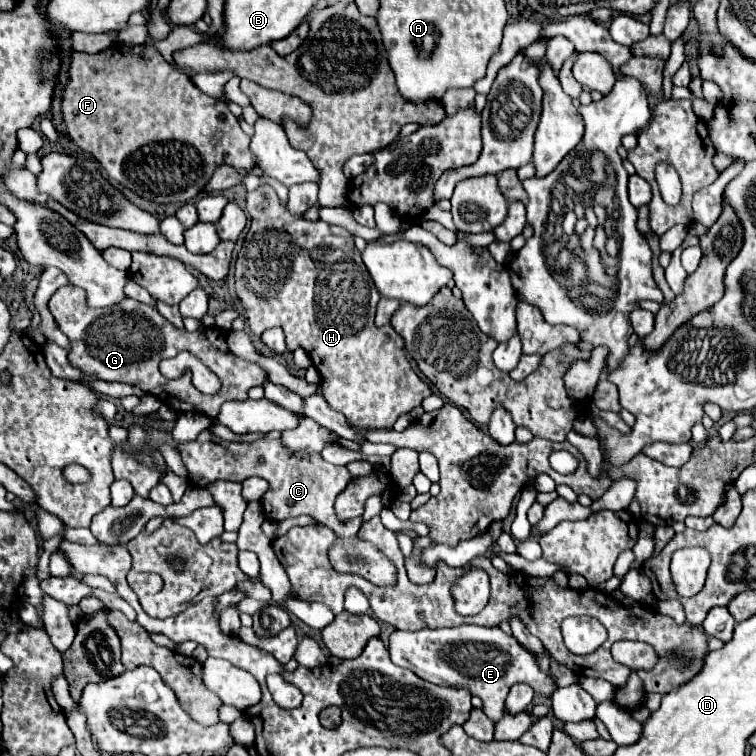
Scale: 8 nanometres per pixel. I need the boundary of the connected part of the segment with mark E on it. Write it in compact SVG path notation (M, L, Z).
M451 627L451 629L421 629L421 631L393 631L389 637L389 653L391 661L399 667L411 669L421 679L441 685L441 687L457 687L467 689L471 695L477 695L483 701L483 713L491 721L499 721L505 715L505 697L515 683L527 683L539 697L551 697L555 689L555 681L547 675L535 653L525 649L513 635L503 633L499 627L483 629L483 627Z

